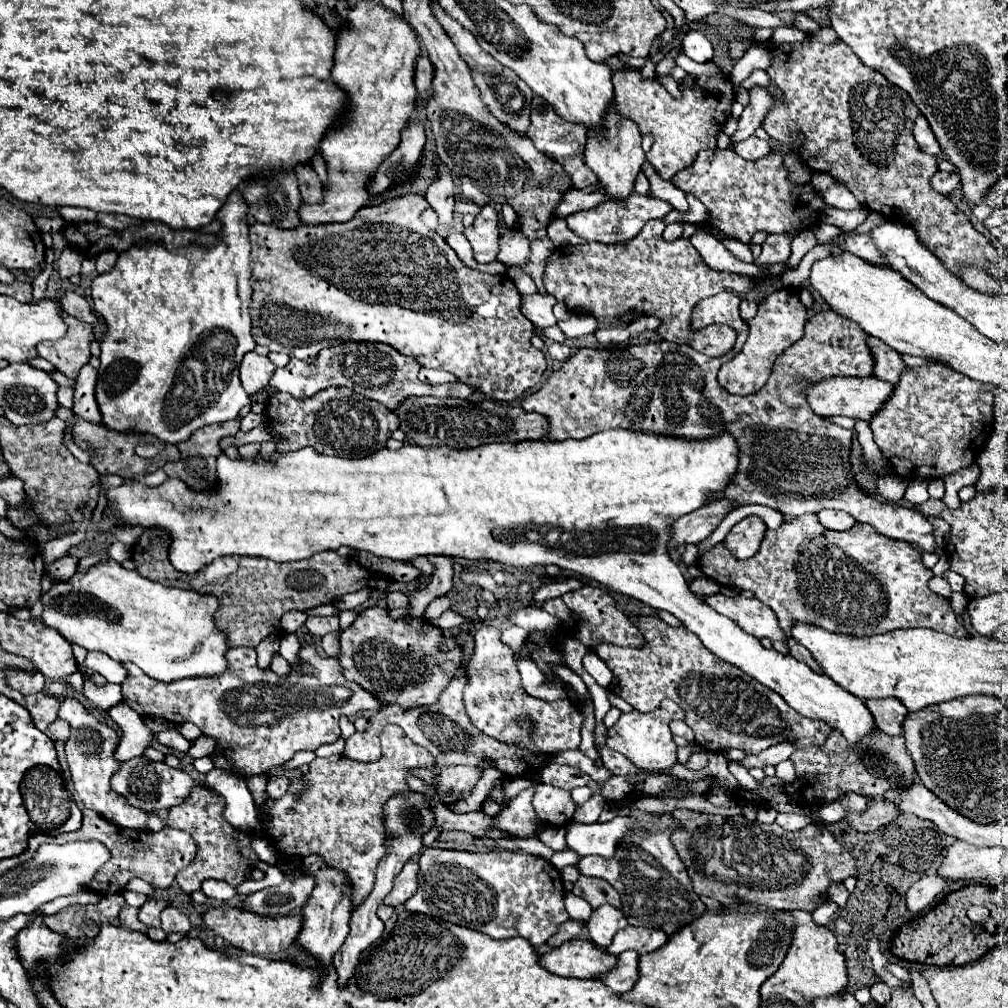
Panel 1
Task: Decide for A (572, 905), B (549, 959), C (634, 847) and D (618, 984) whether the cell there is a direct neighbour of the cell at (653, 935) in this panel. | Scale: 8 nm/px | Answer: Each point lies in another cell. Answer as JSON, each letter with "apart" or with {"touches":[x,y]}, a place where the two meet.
{"A":"apart","B":{"touches":[611,953]},"C":{"touches":[650,927]},"D":{"touches":[629,949]}}

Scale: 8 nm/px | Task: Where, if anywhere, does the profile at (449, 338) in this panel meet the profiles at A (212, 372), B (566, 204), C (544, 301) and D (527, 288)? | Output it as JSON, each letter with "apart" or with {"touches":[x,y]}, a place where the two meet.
{"A":{"touches":[251,286]},"B":"apart","C":{"touches":[525,314]},"D":{"touches":[513,283]}}

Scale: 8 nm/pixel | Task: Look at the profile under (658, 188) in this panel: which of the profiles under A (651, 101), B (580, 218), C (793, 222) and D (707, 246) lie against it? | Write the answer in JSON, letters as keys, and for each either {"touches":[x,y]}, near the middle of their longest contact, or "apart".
{"A":{"touches":[657,173]},"B":{"touches":[663,199]},"C":{"touches":[679,187]},"D":"apart"}

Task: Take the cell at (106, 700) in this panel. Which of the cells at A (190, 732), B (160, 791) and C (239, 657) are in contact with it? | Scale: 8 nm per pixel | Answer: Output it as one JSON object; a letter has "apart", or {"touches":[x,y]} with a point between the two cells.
{"A":"apart","B":"apart","C":{"touches":[122,692]}}

